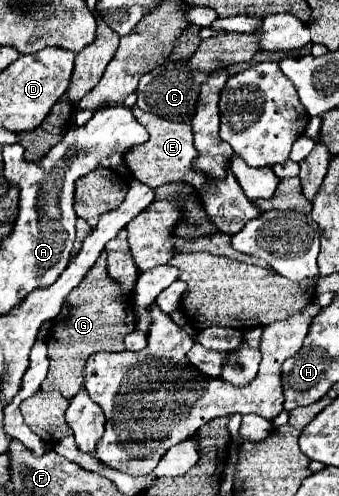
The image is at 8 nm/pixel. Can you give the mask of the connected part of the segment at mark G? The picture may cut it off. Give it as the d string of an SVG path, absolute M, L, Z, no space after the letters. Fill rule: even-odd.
M103 251L97 263L87 271L83 281L67 295L59 317L51 325L51 335L47 343L49 349L49 375L41 389L59 391L67 399L73 399L79 389L83 389L83 367L89 355L99 351L123 351L125 335L135 331L135 315L131 311L131 301L121 297L121 287L107 275L107 253Z

